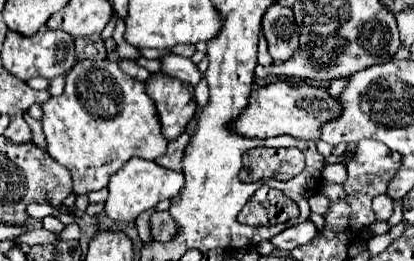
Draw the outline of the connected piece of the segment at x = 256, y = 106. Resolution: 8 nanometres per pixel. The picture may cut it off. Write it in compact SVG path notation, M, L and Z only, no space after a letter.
M275 81L251 91L247 107L235 119L231 129L241 137L275 137L291 135L297 139L319 139L319 125L339 117L339 101L333 99L327 89L307 83Z

